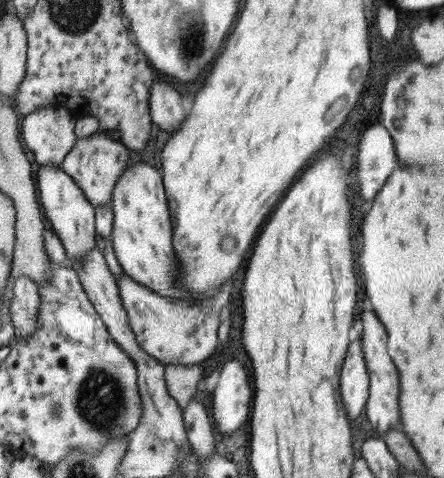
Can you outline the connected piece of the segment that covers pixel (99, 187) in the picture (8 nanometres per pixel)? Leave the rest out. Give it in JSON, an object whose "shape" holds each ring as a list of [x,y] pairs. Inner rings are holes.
{"shape":[[[96,131],[86,137],[75,138],[74,145],[66,152],[59,166],[82,190],[90,205],[109,205],[114,182],[117,182],[117,177],[126,169],[130,154],[120,140],[112,139],[105,131]]]}

